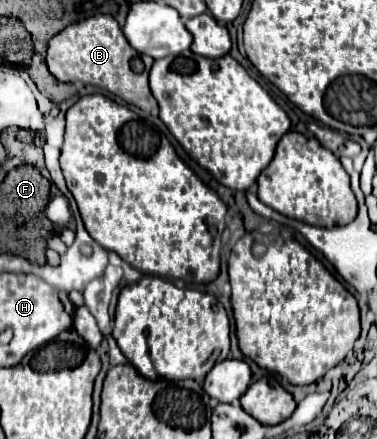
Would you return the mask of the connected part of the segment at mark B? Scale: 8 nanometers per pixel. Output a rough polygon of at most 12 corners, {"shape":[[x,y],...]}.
{"shape":[[114,16],[50,40],[60,82],[102,88],[158,116],[148,68]]}

